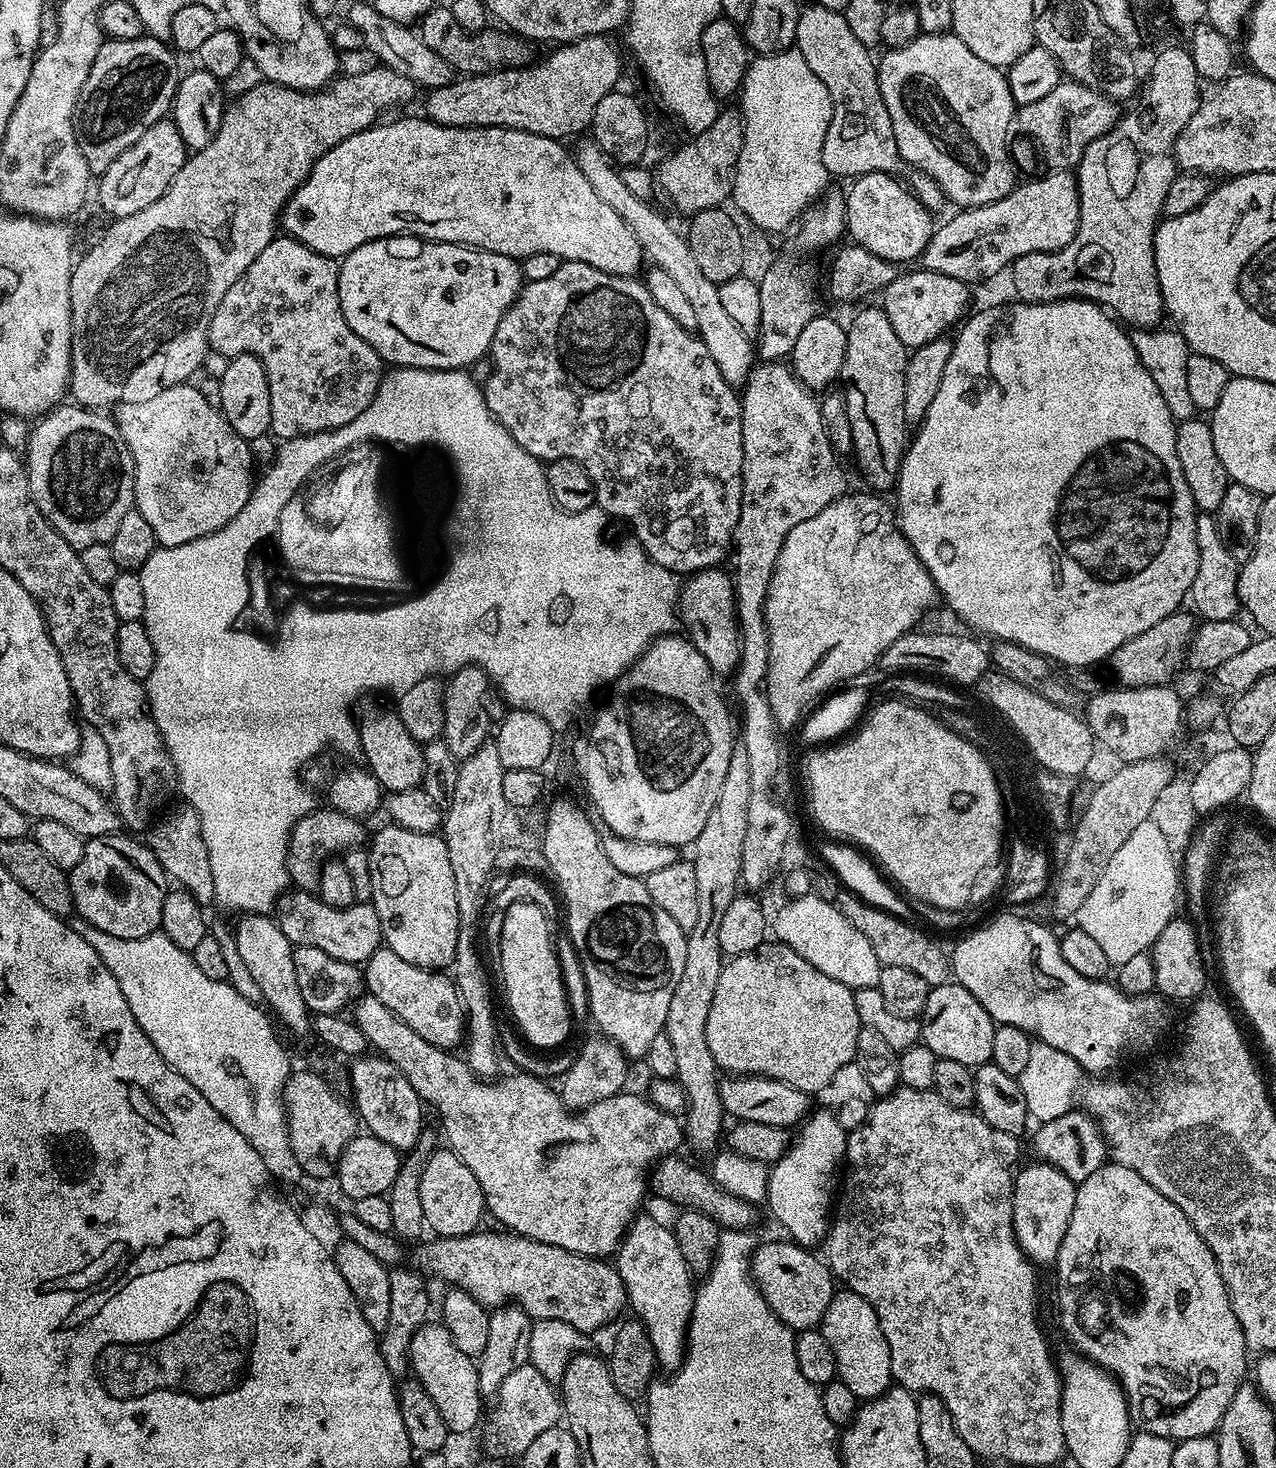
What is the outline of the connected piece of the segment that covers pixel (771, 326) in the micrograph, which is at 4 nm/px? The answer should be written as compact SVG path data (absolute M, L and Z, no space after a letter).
M777 258L766 276L759 282L762 298L762 322L760 334L754 348L759 359L764 362L780 362L791 357L794 342L798 342L806 322L813 320L821 311L816 301L816 280L812 272L804 264L796 260Z

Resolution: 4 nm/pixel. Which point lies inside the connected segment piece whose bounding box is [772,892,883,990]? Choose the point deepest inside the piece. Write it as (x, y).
(818, 931)

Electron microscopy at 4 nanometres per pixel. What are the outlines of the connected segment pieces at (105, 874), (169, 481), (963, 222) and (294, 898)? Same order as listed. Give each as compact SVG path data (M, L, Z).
M122 835L94 837L85 843L82 862L68 872L72 907L75 915L90 922L90 926L98 926L98 930L106 930L106 934L114 934L114 938L146 938L160 927L162 902L168 897L170 879L143 839Z
M195 383L175 384L162 390L162 394L154 394L150 402L122 404L115 412L116 428L134 458L134 508L146 518L147 524L154 530L157 545L173 548L186 542L194 542L194 538L202 538L226 526L246 506L254 487L254 463L248 449L248 441L243 440L229 426L219 408L210 406L210 402L202 398Z
M1052 170L1047 174L1049 176L1040 176L1025 184L1024 181L1017 183L1012 192L998 202L957 211L957 216L950 217L941 228L939 225L918 259L923 271L947 274L949 278L958 278L963 284L972 286L975 280L988 280L1003 268L1005 271L1019 256L1031 252L1057 252L1065 248L1080 228L1080 195L1076 189L1076 178L1068 170Z
M299 890L284 892L275 904L274 919L282 934L286 934L288 941L296 948L314 946L314 950L323 950L325 954L330 954L330 958L338 958L357 966L368 963L368 959L382 947L384 938L378 914L371 903L335 908L326 906L326 902L322 902L313 893Z

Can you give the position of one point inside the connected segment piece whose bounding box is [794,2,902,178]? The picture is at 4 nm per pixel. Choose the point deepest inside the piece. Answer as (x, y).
(860, 139)

